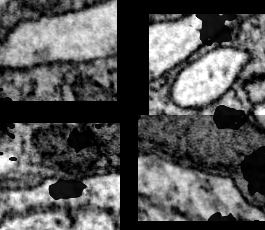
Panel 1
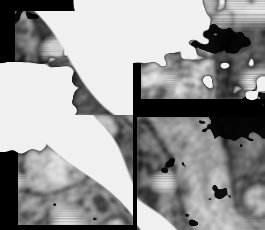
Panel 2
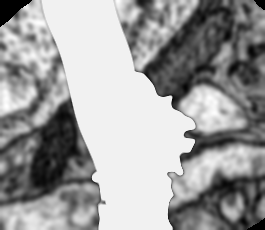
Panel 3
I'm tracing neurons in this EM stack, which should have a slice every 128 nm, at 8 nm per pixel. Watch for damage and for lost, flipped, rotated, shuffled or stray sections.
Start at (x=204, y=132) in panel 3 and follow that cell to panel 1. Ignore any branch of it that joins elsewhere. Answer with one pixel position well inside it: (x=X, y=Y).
(x=205, y=80)

